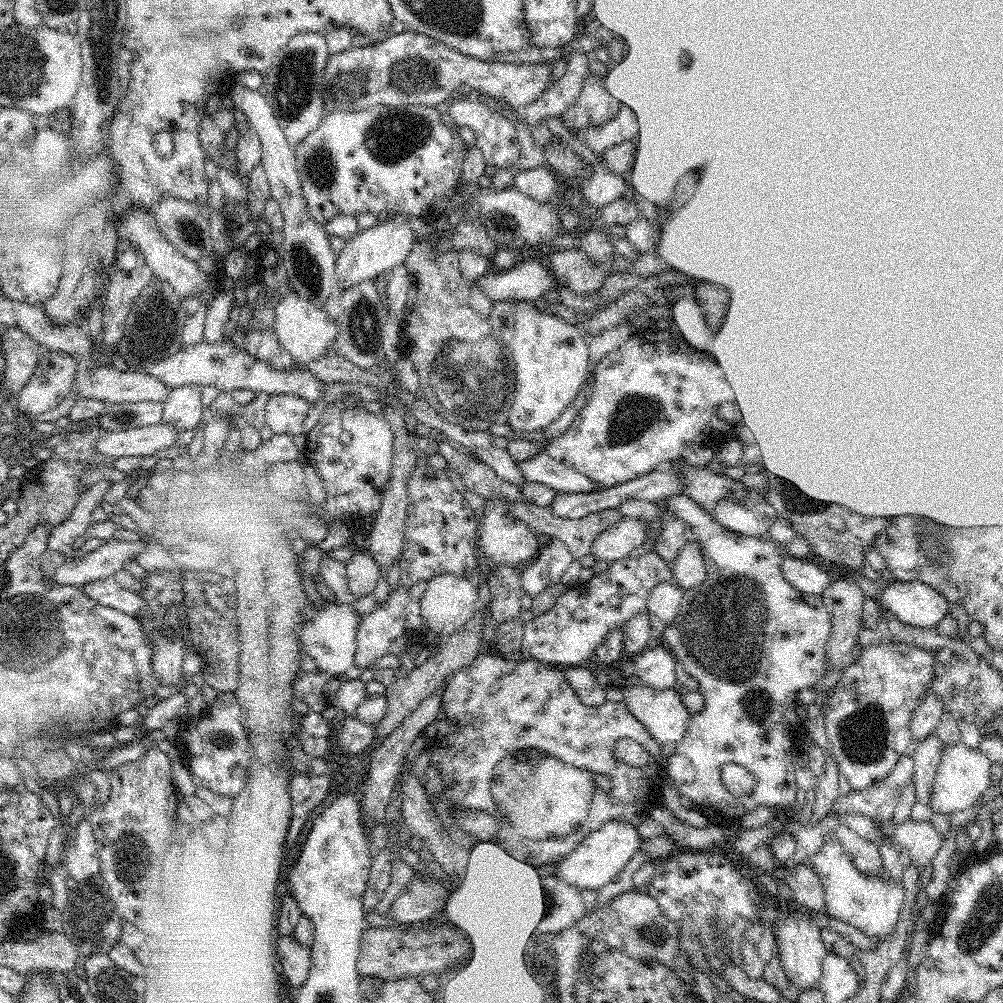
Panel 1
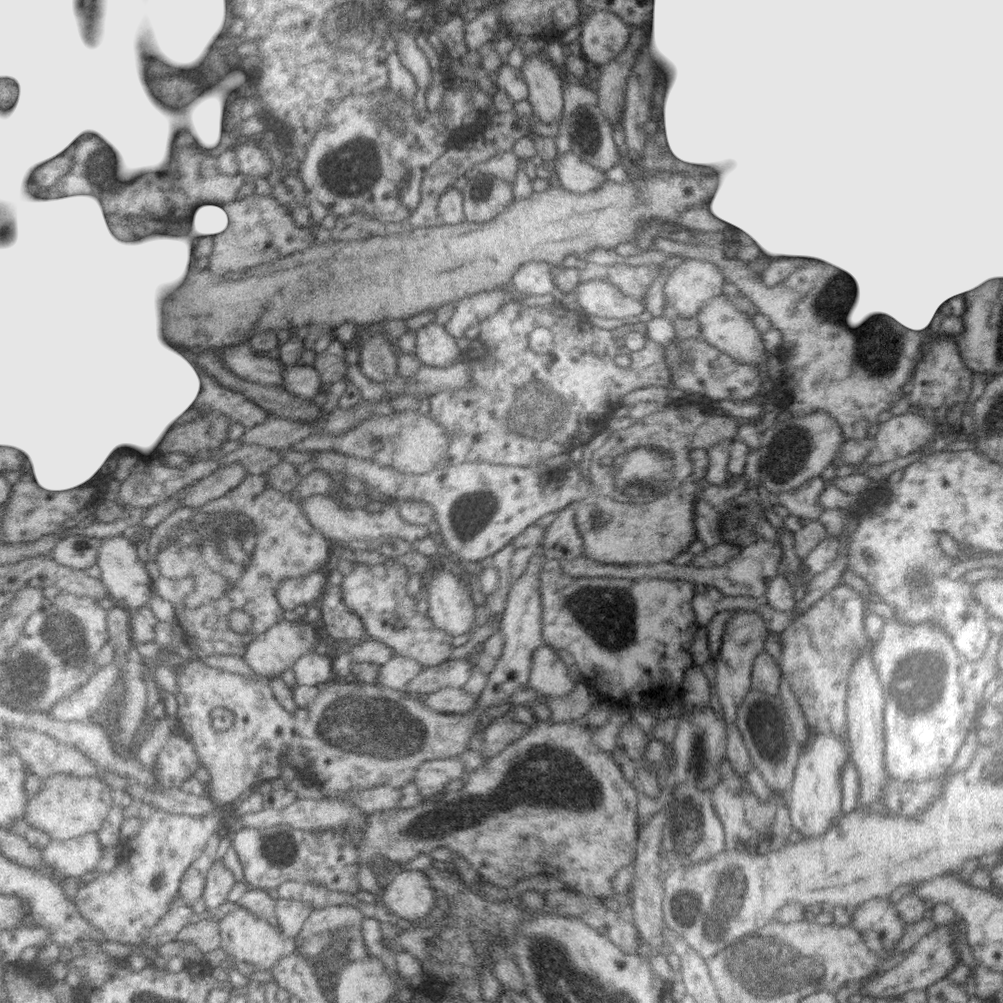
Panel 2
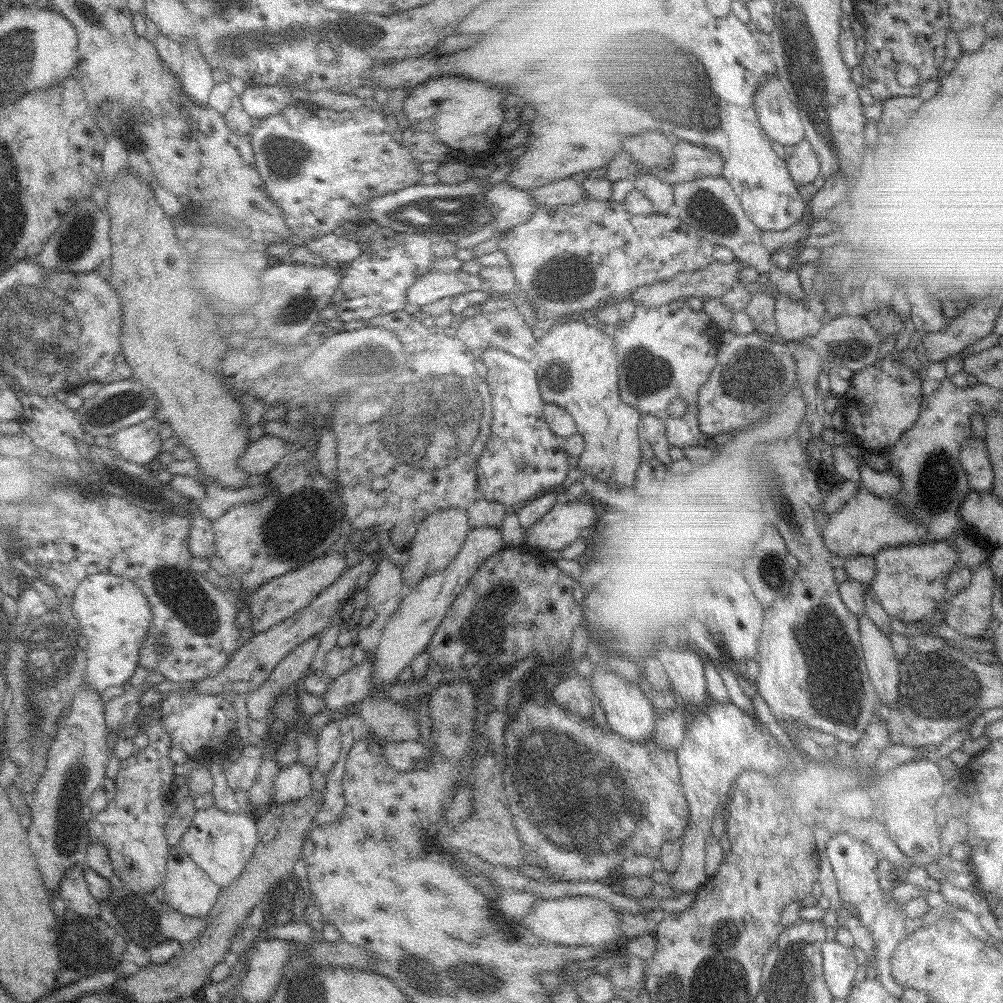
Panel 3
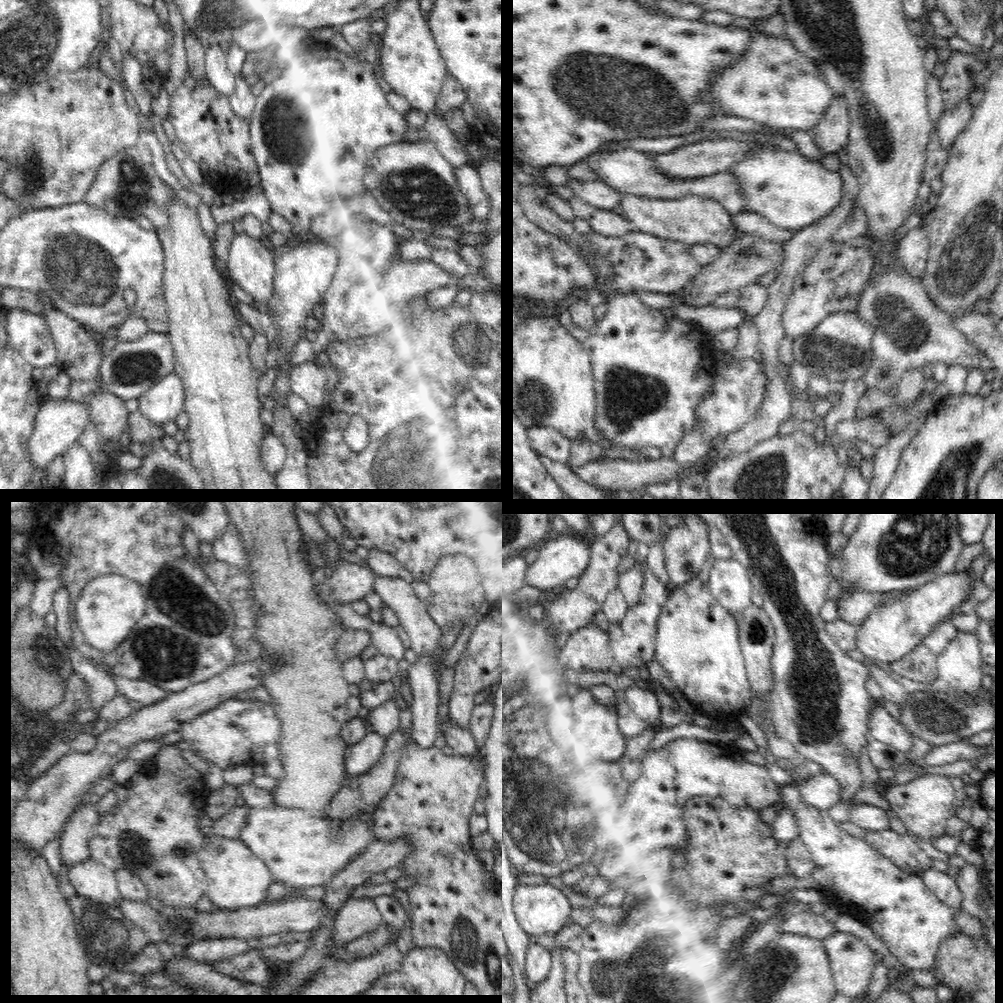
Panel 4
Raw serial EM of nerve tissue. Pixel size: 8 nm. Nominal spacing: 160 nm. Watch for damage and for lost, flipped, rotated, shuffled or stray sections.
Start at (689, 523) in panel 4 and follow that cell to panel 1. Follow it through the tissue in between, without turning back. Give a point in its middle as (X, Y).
(689, 571)

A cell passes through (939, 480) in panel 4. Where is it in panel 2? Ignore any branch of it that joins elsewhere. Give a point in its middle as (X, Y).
(582, 979)

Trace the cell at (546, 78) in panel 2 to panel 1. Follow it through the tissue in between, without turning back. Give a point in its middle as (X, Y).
(146, 441)

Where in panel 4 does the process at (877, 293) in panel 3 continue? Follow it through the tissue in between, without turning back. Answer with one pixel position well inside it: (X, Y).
(914, 252)

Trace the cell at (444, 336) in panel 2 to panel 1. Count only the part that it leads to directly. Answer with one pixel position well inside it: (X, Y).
(364, 573)

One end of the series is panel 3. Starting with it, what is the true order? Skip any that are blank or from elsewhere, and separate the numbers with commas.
3, 4, 2, 1

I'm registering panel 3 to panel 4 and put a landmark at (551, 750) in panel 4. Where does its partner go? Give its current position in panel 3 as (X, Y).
(568, 710)

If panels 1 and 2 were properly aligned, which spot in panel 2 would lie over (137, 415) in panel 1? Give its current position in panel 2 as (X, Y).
(581, 133)

